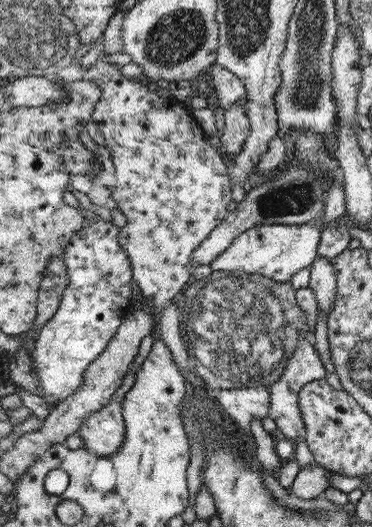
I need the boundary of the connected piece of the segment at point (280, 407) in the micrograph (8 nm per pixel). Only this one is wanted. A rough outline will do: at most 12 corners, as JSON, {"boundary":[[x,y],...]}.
{"boundary":[[300,336],[285,374],[269,387],[268,416],[292,442],[306,438],[299,392],[326,371]]}

